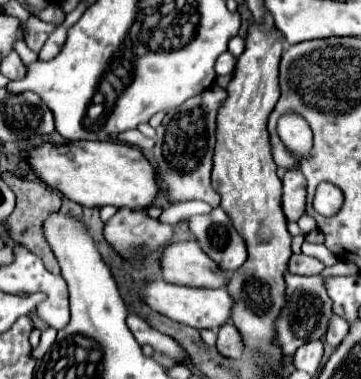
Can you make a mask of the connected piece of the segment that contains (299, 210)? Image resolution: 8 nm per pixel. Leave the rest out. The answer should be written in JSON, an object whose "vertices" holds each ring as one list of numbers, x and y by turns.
{"vertices":[[298,167,288,169,284,179,284,195,282,195,282,209,288,221,298,221,304,213,306,205,306,179]]}

